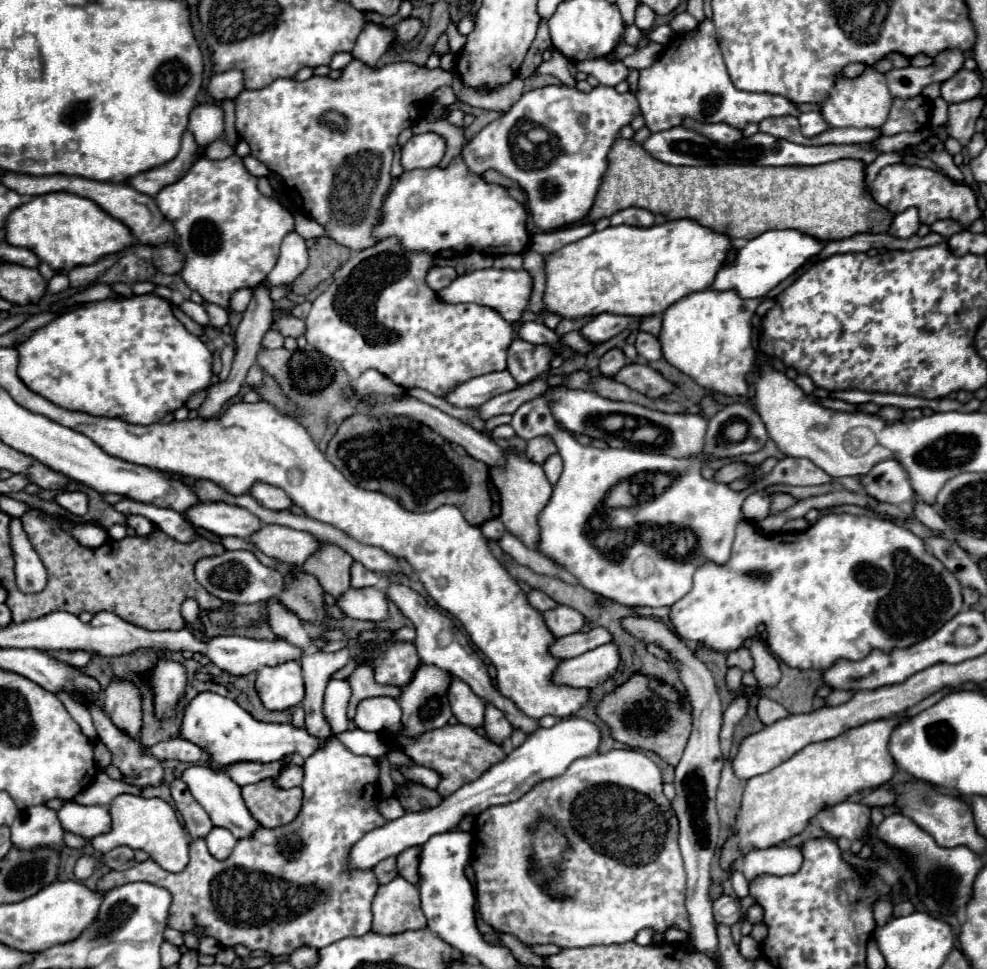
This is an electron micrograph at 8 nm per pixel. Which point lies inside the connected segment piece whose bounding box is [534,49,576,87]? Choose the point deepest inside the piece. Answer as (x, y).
(557, 65)

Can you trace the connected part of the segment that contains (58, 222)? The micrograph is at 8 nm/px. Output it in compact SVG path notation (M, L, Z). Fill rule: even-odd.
M72 193L40 195L14 209L6 221L6 241L14 247L34 251L40 261L48 263L54 271L64 273L136 245L136 239L122 221L104 213L104 209L100 209L94 201Z

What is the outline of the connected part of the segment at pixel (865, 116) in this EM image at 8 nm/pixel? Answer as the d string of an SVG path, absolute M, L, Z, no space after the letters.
M866 67L862 75L852 79L844 77L844 73L838 73L830 95L820 105L822 115L830 127L880 127L886 121L890 107L892 95L888 93L886 77L874 67Z

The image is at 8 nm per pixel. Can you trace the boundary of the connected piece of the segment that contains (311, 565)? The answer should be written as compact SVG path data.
M322 543L302 567L320 581L326 593L340 597L350 587L350 565L352 557L348 557L344 549L332 543Z

